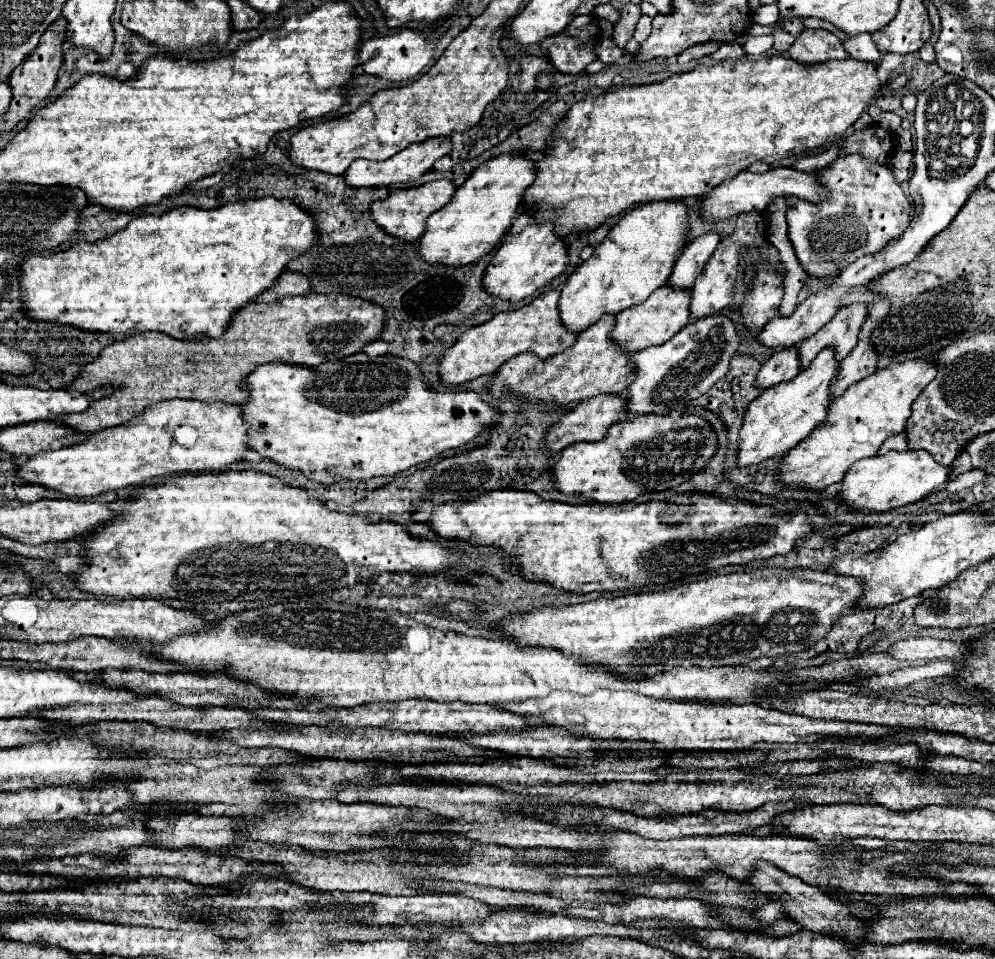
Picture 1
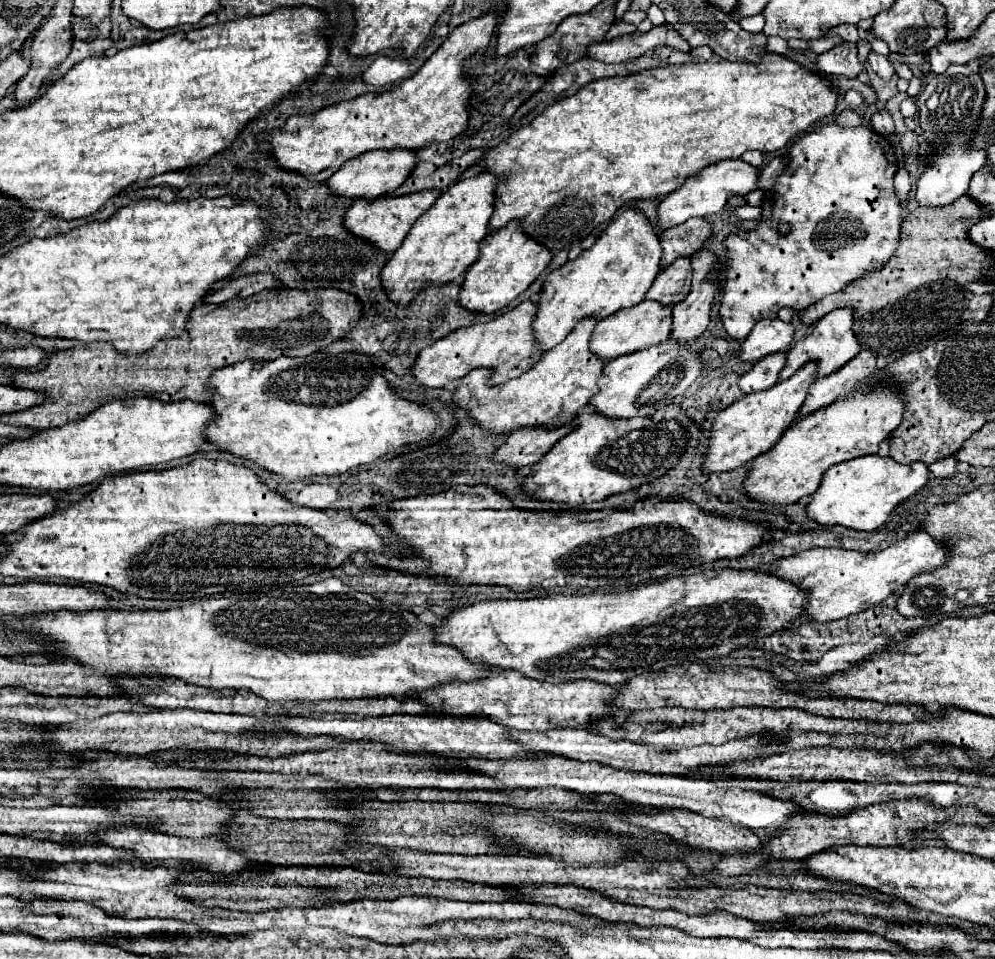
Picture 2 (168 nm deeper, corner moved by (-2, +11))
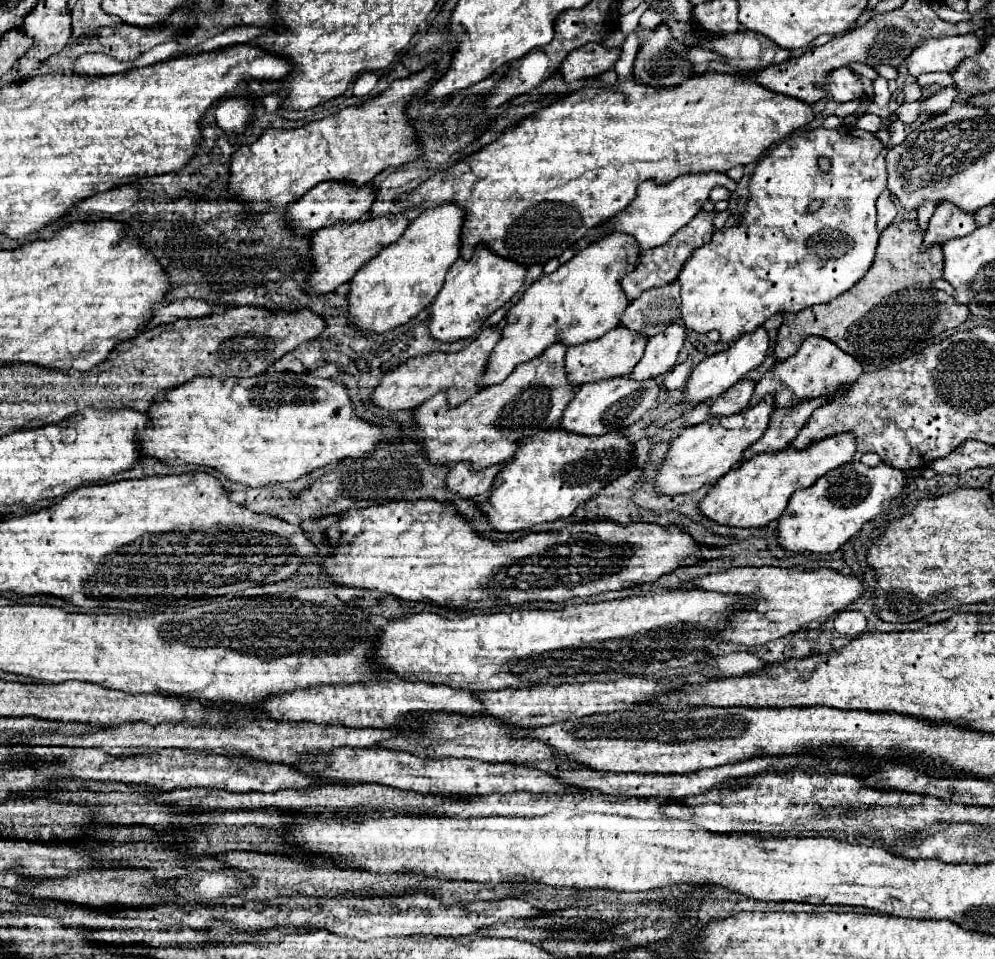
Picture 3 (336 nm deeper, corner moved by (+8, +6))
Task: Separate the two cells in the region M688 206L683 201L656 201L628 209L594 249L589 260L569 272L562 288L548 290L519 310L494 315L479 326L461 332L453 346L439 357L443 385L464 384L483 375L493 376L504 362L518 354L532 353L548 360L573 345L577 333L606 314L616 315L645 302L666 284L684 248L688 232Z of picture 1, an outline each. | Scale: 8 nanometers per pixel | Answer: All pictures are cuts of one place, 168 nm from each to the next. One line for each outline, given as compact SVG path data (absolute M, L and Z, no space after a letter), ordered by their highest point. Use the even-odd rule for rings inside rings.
M656 201L628 209L594 249L589 260L569 272L558 303L563 327L581 333L606 314L616 315L645 302L666 284L684 248L688 232L688 206L683 201Z
M560 288L548 290L519 310L508 310L494 315L479 326L461 332L453 346L445 348L439 357L439 380L443 385L464 384L483 375L493 376L504 362L518 354L532 353L541 360L548 360L573 345L577 333L563 327L558 303Z

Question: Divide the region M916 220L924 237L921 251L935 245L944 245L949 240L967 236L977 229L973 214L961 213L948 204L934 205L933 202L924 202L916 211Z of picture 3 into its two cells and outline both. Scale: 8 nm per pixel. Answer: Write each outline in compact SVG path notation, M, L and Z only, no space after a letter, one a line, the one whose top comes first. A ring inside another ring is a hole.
M924 202L924 205L916 211L916 220L919 223L920 230L923 231L923 233L926 233L928 231L929 222L931 218L933 217L933 213L935 213L936 205L934 205L933 202Z
M948 204L936 205L928 231L924 233L921 251L925 253L931 246L944 245L954 238L967 236L977 228L973 214L961 213Z

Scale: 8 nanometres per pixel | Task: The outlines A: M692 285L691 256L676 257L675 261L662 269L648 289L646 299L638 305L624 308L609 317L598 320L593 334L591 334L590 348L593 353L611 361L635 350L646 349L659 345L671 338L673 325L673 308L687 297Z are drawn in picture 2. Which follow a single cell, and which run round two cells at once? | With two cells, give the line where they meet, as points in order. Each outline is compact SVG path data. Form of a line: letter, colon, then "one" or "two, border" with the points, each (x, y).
A: two, border (646, 299), (659, 300), (664, 304), (671, 304), (673, 306)

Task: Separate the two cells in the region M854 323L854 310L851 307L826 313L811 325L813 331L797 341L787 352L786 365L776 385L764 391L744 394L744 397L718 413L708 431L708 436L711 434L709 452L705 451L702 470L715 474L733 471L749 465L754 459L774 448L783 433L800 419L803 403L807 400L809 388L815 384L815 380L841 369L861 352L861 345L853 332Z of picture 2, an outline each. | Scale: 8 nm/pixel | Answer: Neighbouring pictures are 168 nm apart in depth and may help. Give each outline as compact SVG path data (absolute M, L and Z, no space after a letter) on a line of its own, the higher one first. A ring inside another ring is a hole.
M851 307L831 310L830 313L826 313L817 322L814 322L811 325L813 331L797 341L794 347L787 352L787 361L780 374L780 380L792 377L808 361L817 361L817 376L820 378L841 369L843 365L854 359L862 350L857 336L853 332L854 323L854 310Z
M808 361L789 379L779 380L770 389L744 394L744 397L718 413L712 428L708 431L711 439L709 452L705 451L702 461L702 470L715 474L733 471L749 465L754 459L774 448L783 433L800 419L809 388L818 379L817 368L817 361Z

